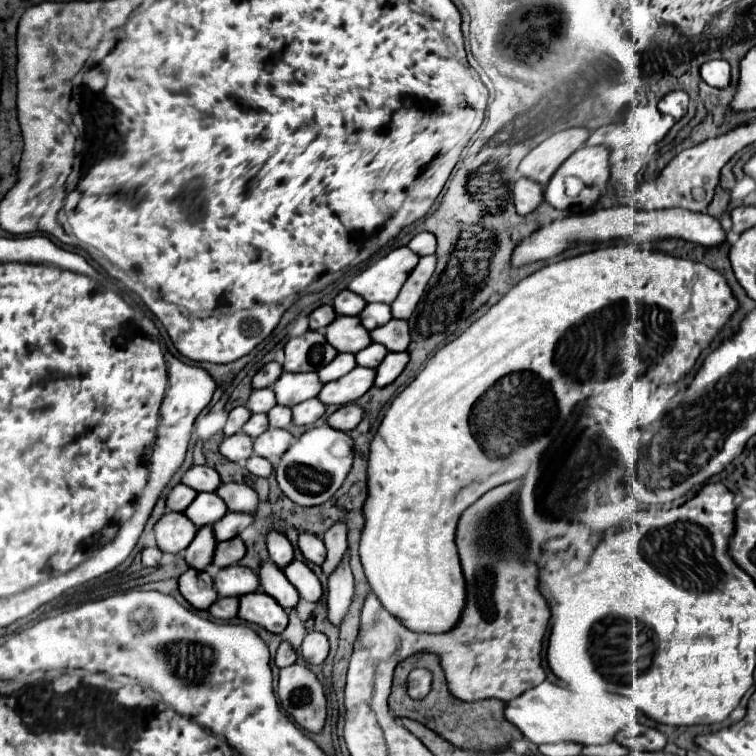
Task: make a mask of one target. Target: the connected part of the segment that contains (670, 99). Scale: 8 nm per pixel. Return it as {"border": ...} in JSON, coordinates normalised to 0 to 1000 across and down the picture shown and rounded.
{"border":[[[885,120],[874,134],[872,134],[872,147],[888,152],[890,157],[901,157],[909,147],[911,128],[906,120]]]}

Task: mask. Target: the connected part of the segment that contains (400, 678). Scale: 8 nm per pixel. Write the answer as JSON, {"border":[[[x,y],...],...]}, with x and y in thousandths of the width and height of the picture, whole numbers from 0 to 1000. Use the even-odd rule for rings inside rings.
{"border":[[[549,864],[525,880],[522,896],[520,896],[520,911],[515,919],[515,938],[522,948],[549,951],[549,954],[560,956],[562,962],[573,964],[575,970],[581,970],[583,975],[589,975],[591,980],[597,980],[599,985],[612,988],[612,991],[628,991],[631,988],[631,993],[657,993],[657,991],[671,988],[679,978],[689,975],[689,967],[668,951],[668,946],[665,946],[668,930],[665,927],[639,925],[639,927],[615,930],[610,925],[602,925],[591,911],[586,882],[583,882],[581,869],[575,864]],[[549,882],[562,882],[573,890],[570,914],[562,925],[554,925],[554,927],[549,927],[538,919],[538,893]]]}

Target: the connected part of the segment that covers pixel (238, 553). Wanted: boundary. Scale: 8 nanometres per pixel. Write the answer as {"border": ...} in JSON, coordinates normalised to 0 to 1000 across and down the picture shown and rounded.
{"border":[[[311,710],[311,713],[303,713],[303,716],[292,716],[284,724],[282,747],[292,753],[292,750],[300,750],[306,745],[313,745],[321,734],[324,734],[324,721],[321,721],[319,710]]]}

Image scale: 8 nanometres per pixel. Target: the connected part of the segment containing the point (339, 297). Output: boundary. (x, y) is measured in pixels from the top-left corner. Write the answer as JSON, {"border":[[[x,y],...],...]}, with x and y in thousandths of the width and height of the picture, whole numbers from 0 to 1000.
{"border":[[[454,382],[440,396],[440,409],[446,417],[475,417],[475,411],[480,411],[483,403],[485,401],[480,398],[480,393],[464,388],[462,382]]]}

